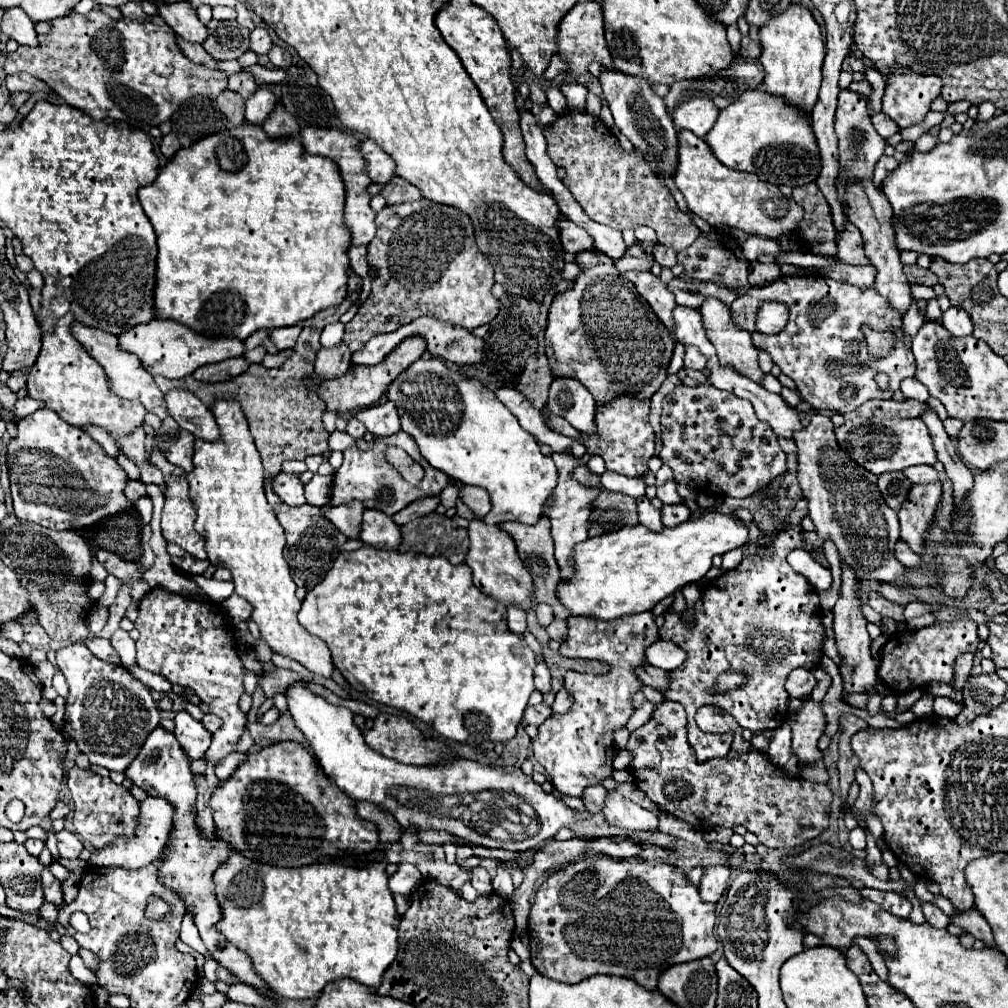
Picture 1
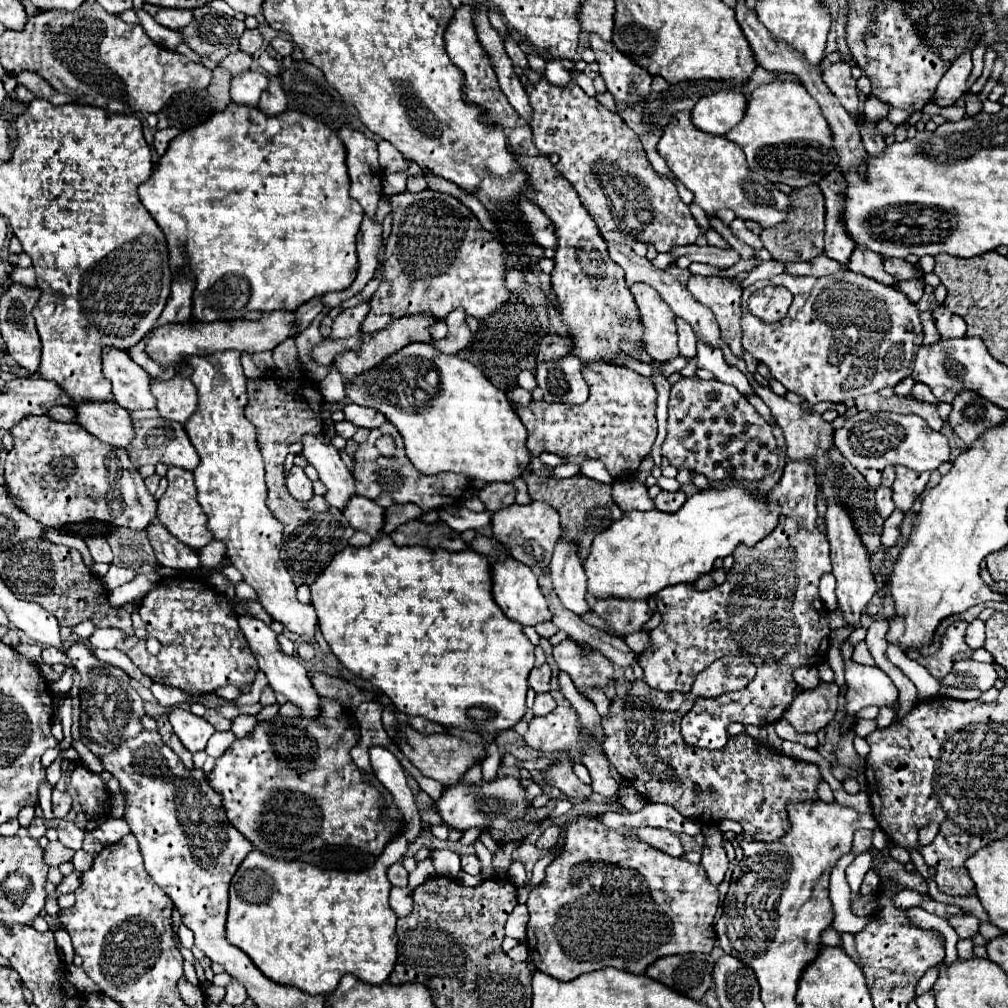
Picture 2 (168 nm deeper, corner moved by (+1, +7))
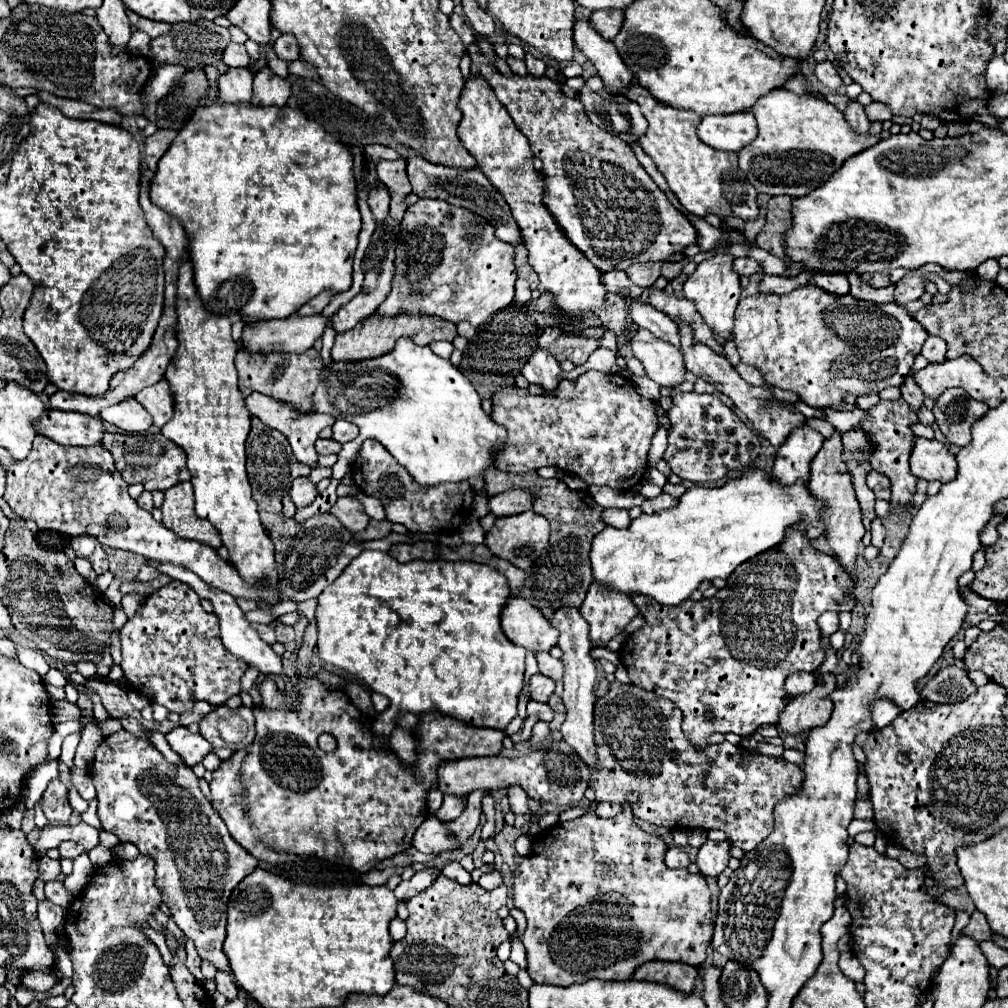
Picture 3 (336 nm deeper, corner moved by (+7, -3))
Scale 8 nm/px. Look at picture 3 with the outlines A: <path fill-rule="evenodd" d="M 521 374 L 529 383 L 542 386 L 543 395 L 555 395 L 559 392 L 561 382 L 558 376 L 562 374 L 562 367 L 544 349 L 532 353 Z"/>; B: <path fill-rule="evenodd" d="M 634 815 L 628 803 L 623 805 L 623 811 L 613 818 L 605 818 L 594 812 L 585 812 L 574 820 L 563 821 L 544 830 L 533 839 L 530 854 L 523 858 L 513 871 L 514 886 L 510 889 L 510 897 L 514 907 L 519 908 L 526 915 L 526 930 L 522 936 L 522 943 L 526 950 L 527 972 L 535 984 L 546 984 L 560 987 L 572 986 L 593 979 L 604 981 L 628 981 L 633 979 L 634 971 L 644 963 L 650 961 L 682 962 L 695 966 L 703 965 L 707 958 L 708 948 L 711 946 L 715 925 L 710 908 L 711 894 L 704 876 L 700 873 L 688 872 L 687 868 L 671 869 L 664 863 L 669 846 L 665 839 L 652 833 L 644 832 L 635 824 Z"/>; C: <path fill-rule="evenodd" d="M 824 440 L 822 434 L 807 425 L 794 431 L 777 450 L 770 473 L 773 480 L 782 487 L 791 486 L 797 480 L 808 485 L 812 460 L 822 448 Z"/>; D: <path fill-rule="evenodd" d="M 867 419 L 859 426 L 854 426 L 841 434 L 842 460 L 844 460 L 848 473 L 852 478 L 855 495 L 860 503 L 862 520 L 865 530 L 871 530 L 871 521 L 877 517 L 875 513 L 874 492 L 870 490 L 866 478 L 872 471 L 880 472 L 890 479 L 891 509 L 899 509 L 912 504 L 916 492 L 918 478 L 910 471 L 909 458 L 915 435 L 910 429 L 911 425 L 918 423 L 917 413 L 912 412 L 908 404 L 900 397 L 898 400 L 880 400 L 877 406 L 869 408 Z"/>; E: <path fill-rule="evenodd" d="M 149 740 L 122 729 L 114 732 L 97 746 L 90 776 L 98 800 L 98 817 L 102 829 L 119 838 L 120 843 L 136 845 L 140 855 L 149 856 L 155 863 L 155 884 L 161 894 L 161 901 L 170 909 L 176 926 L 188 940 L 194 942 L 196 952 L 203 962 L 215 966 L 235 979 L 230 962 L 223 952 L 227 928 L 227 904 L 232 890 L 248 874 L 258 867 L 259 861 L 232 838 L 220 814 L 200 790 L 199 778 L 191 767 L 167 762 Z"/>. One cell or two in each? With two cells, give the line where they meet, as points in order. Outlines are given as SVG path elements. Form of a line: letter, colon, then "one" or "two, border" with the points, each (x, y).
A: one
B: one
C: one
D: two, border (859, 424), (872, 439), (874, 445), (869, 460), (873, 470)
E: one

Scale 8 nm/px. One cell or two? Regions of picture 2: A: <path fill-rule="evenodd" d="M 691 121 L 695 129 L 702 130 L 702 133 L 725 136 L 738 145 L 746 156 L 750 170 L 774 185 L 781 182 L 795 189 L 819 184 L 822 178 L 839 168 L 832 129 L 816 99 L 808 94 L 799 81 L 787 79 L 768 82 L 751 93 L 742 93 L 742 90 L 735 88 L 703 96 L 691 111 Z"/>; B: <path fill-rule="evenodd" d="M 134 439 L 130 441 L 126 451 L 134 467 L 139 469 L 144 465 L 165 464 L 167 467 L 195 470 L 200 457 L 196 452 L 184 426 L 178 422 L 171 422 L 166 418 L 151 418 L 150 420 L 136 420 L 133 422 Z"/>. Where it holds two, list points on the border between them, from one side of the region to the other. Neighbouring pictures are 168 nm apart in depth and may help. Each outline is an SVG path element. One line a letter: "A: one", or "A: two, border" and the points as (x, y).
A: two, border (751, 93), (742, 119), (724, 135)
B: one

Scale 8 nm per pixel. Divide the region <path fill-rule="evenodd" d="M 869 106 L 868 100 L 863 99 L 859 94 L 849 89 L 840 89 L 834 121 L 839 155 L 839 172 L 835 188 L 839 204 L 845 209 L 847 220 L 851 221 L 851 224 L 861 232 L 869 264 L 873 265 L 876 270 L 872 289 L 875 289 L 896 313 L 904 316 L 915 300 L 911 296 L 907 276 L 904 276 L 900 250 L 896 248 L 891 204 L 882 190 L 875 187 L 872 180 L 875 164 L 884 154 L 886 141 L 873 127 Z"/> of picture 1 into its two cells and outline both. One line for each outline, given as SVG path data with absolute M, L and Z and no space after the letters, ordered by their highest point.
M840 89L834 121L834 133L838 140L839 172L835 182L839 204L846 209L846 193L848 185L858 181L869 180L874 175L875 164L884 154L885 140L873 127L869 113L870 104L859 94Z
M872 178L848 185L846 193L846 217L861 232L864 251L876 270L872 289L877 291L889 303L890 307L904 316L909 306L915 302L911 296L910 284L904 276L904 264L901 263L900 250L896 248L895 228L892 224L892 207L882 190L877 189Z

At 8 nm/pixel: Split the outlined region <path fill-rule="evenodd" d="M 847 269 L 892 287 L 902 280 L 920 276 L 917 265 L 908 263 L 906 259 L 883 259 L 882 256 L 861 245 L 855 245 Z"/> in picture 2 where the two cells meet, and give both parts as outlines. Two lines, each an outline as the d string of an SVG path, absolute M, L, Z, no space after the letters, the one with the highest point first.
M855 245L855 250L847 264L847 269L876 280L876 282L887 284L887 286L894 287L897 283L897 280L891 274L887 274L884 271L882 256L872 252L872 250L868 250L866 246Z
M885 258L883 259L883 268L887 274L891 274L897 282L919 277L917 265L912 265L906 259Z

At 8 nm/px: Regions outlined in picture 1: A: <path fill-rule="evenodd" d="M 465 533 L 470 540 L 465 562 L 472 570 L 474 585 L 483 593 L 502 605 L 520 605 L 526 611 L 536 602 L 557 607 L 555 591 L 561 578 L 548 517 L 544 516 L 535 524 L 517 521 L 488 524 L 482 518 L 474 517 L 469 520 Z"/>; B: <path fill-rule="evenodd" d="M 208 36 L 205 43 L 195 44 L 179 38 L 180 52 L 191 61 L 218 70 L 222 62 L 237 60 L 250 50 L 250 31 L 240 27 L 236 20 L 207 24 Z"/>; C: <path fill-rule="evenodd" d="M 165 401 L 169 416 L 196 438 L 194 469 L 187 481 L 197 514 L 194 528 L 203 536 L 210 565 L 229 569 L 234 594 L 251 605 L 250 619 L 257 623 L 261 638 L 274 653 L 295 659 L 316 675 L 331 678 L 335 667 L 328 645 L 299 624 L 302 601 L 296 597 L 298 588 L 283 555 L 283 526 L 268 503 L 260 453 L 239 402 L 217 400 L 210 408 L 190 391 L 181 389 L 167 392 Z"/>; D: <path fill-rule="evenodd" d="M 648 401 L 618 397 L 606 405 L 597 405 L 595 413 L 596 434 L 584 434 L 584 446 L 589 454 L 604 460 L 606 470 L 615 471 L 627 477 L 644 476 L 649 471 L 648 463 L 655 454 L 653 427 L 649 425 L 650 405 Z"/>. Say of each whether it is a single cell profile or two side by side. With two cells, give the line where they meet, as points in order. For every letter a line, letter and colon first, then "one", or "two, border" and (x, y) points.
A: two, border (501, 524), (514, 541), (516, 552), (522, 565), (532, 575), (532, 595), (535, 602)
B: two, border (202, 43), (206, 52), (221, 62)
C: two, border (211, 408), (210, 411), (218, 427), (218, 437), (212, 441), (196, 439)
D: one

